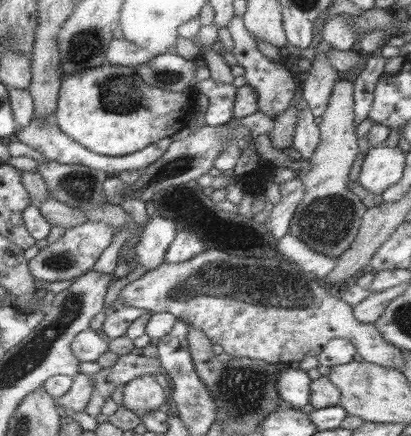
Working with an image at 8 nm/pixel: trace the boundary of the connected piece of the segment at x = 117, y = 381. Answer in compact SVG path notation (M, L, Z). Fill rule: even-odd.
M148 344L142 348L133 347L128 354L118 355L117 361L110 368L101 368L93 374L94 389L84 413L95 418L100 414L105 400L118 387L124 386L136 377L146 374L155 375L160 370L157 345Z

